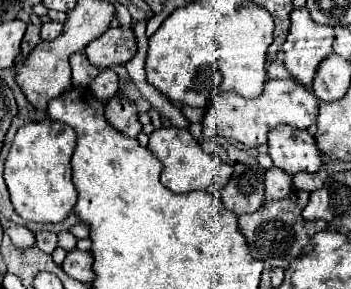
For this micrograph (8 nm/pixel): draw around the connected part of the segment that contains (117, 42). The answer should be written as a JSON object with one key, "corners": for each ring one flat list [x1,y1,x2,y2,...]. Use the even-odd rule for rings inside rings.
{"corners":[[107,29,101,37,85,47,85,55,97,69,125,65,137,53,137,39,133,29]]}

